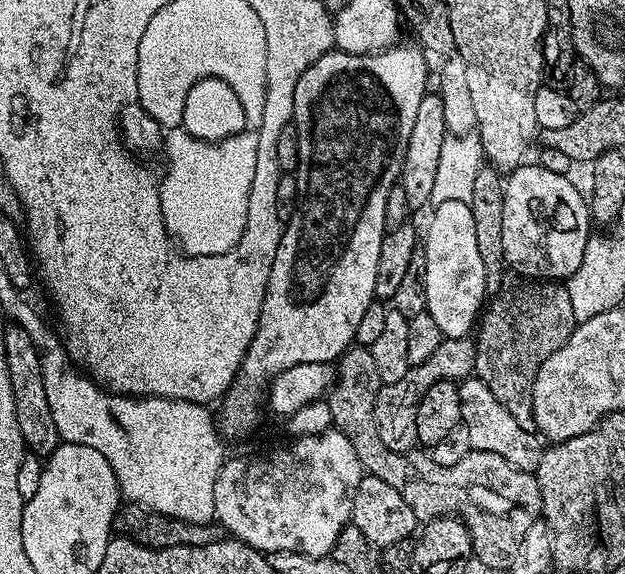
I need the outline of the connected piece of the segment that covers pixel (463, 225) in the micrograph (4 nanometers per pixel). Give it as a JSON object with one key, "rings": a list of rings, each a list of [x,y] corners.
{"rings":[[[440,202],[432,211],[426,232],[424,228],[426,311],[432,314],[445,339],[464,340],[475,331],[488,300],[484,258],[480,246],[476,246],[476,218],[464,202]]]}

